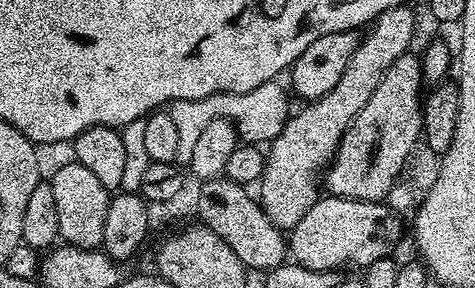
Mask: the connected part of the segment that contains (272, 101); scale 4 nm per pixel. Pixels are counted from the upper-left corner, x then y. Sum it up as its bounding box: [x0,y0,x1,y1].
[168,79,292,165]

